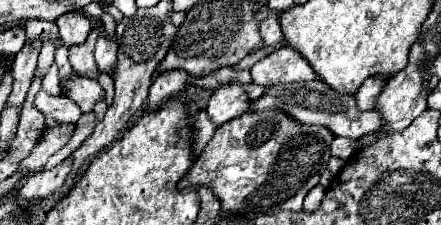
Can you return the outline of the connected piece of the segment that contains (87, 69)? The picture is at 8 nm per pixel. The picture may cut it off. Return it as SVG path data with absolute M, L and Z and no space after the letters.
M95 25L87 37L87 41L83 45L75 45L71 47L69 51L69 63L71 67L83 75L83 77L91 77L91 79L99 79L99 69L97 69L97 63L95 63L95 57L93 57L93 49L95 49L95 43L97 43L97 37L99 35L105 35L107 37L107 31L101 27L101 25Z

